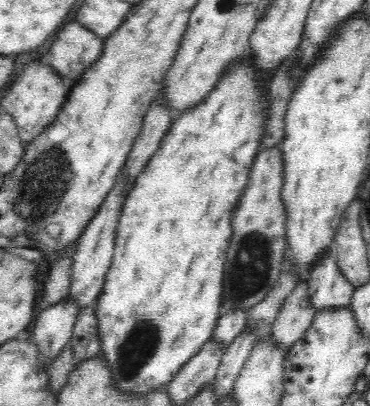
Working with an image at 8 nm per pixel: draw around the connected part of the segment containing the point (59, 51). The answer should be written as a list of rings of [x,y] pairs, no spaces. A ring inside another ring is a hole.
[[[68,21],[54,37],[50,45],[50,65],[60,77],[70,77],[72,81],[93,61],[100,57],[103,39],[96,37],[90,29],[82,27],[78,21]]]

